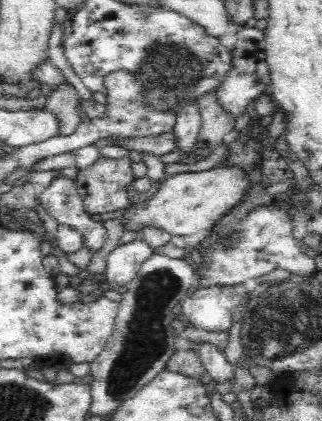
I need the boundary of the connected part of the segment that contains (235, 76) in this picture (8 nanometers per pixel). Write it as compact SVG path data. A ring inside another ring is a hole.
M243 26L237 32L234 47L230 49L230 70L226 72L216 90L216 96L225 112L232 116L240 116L244 110L251 108L252 101L269 90L271 77L269 76L269 66L266 56L265 34L255 27L249 28Z

